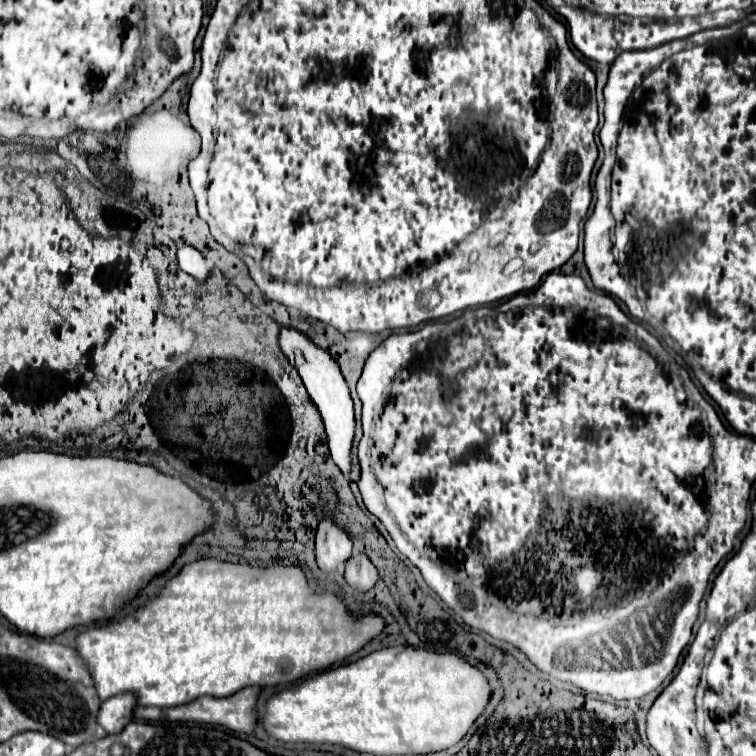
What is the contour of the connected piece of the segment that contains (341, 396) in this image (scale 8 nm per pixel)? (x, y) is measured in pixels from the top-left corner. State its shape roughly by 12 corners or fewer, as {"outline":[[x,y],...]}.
{"outline":[[280,328],[280,348],[322,416],[346,478],[356,420],[348,384],[326,350]]}

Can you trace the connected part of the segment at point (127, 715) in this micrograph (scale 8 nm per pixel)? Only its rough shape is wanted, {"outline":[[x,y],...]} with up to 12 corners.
{"outline":[[112,696],[98,710],[98,724],[116,734],[134,720],[136,700]]}

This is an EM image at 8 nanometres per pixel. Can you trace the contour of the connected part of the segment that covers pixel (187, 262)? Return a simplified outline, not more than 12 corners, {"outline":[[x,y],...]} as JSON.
{"outline":[[178,246],[178,264],[200,286],[208,284],[210,266],[196,248]]}

